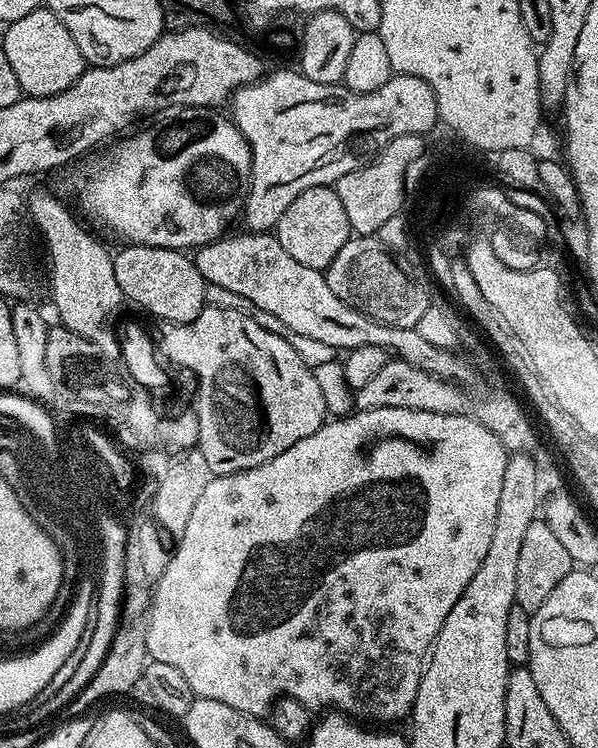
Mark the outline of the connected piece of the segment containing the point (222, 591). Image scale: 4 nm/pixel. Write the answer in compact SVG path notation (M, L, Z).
M372 408L368 411L353 411L353 416L344 416L341 420L329 419L310 438L302 438L290 446L290 450L282 450L278 458L270 458L270 462L262 462L250 470L231 472L225 476L212 476L209 484L198 497L194 510L190 513L190 520L186 528L179 533L180 541L176 544L176 550L171 553L169 564L161 580L156 584L155 592L152 593L152 608L148 611L148 629L146 630L146 646L148 655L158 662L167 662L174 666L174 670L180 671L182 678L190 685L193 697L201 700L213 700L222 702L234 710L238 710L247 716L267 717L273 704L281 696L289 696L305 705L309 710L335 710L357 722L369 722L377 720L377 725L392 726L395 720L407 721L412 715L414 698L418 694L420 676L424 672L424 665L432 651L432 643L438 638L438 630L442 630L442 622L446 622L446 614L454 610L454 602L462 598L470 578L478 574L478 566L482 566L482 558L486 558L486 550L490 550L490 538L494 535L494 522L498 518L498 497L502 490L502 478L506 474L506 462L510 453L504 448L493 433L469 415L458 413L442 414L430 413L426 410L398 409L398 408Z

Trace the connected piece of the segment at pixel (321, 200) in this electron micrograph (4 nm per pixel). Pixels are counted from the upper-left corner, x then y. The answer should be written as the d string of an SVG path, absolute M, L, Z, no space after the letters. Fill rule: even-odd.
M323 184L302 190L302 194L298 194L298 198L294 198L290 206L286 206L286 214L282 214L282 218L276 223L274 235L278 242L282 242L286 254L302 262L302 266L327 270L330 262L334 262L334 257L338 255L338 250L346 246L354 233L335 187Z

